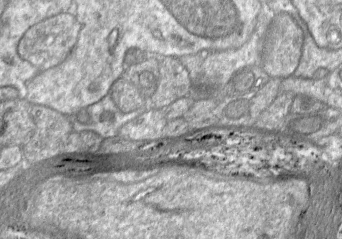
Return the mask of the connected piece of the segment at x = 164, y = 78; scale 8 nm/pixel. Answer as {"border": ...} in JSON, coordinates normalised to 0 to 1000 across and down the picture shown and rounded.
{"border":[[[465,238],[465,347],[442,406],[447,452],[471,456],[515,414],[550,402],[561,339],[523,238]]]}

